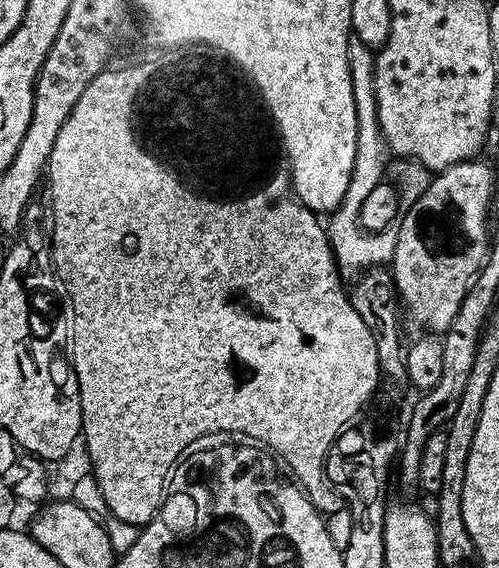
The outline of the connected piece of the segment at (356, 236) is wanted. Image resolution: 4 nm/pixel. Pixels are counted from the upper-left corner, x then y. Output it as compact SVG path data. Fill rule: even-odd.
M354 34L349 38L347 47L349 54L349 74L353 82L353 102L357 106L357 158L353 158L353 174L349 178L349 190L345 190L345 198L339 207L329 216L329 235L331 249L335 251L335 262L344 277L355 278L371 268L378 268L390 261L395 252L395 232L367 232L359 224L359 211L365 206L365 198L373 194L373 186L384 183L383 156L385 145L379 129L377 118L377 102L373 90L373 74L375 73L375 52L361 42Z

